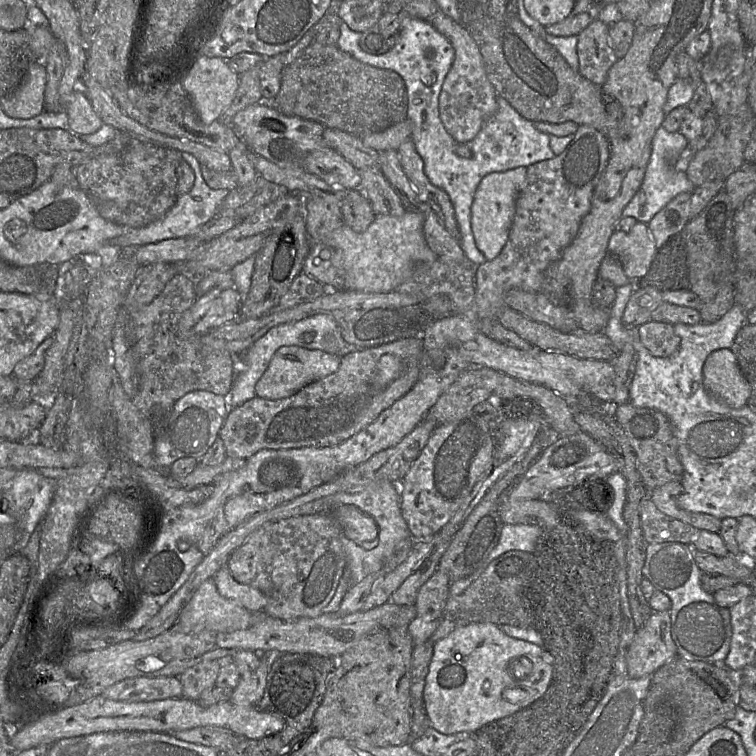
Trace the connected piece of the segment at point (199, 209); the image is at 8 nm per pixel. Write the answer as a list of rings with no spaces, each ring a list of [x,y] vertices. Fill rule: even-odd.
[[[183,152],[181,155],[182,159],[190,165],[195,174],[191,189],[187,193],[178,196],[176,204],[163,217],[141,228],[126,228],[122,235],[110,241],[111,244],[123,249],[126,247],[140,247],[168,239],[188,237],[198,227],[207,223],[217,214],[229,190],[211,189],[202,176],[199,161],[187,152]]]

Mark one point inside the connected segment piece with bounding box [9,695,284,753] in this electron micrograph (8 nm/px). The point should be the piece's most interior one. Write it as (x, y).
(99, 714)

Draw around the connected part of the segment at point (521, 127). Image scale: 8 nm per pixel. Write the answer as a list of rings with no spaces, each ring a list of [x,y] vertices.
[[[408,16],[401,24],[394,47],[384,54],[376,55],[361,50],[359,40],[362,33],[351,30],[343,21],[339,29],[336,46],[340,50],[363,63],[393,70],[404,79],[408,96],[407,119],[413,129],[411,138],[424,161],[425,174],[450,197],[460,231],[459,243],[465,256],[475,265],[482,264],[486,258],[477,248],[471,229],[471,206],[479,183],[489,173],[528,167],[555,157],[549,146],[549,134],[539,130],[534,121],[523,117],[505,98],[498,95],[496,112],[485,120],[477,136],[465,143],[472,151],[472,156],[462,157],[456,153],[459,143],[446,130],[439,111],[441,88],[455,57],[450,41],[428,22]]]

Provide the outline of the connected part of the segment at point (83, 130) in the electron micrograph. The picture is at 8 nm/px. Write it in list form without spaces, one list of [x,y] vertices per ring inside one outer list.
[[[79,87],[69,96],[66,112],[71,134],[75,136],[92,134],[103,124],[93,110],[86,93]]]

